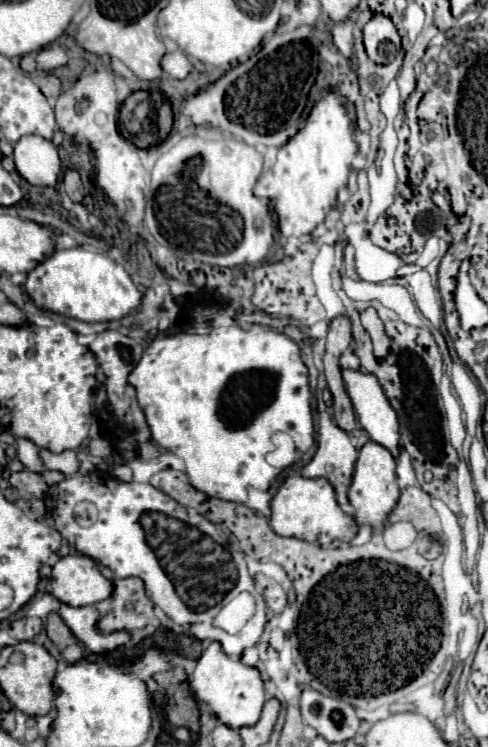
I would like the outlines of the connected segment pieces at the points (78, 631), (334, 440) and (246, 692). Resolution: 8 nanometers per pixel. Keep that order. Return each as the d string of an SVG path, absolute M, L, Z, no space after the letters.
M62 604L60 608L62 620L68 624L72 634L92 652L108 652L114 650L130 640L128 632L112 632L110 636L104 636L96 628L96 620L100 620L100 612L94 606L80 606L74 608L70 604Z
M320 412L318 414L318 450L314 454L314 458L302 468L302 476L306 478L326 478L334 490L336 490L336 498L338 504L344 508L344 512L350 514L350 504L348 504L348 484L352 482L352 472L354 472L354 464L356 464L356 448L350 442L350 436L334 424L334 420L328 416L328 412Z
M212 642L198 658L196 670L190 676L190 688L198 702L208 704L208 710L216 714L220 722L224 722L234 730L256 724L262 714L262 706L266 702L264 682L260 678L258 668L246 666L240 660L226 656L218 642Z

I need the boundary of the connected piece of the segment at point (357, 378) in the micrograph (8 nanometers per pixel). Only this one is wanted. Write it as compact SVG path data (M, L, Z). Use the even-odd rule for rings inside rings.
M344 368L342 370L342 378L344 378L344 384L346 384L348 396L350 396L352 404L354 404L354 412L360 418L362 428L368 432L368 436L374 442L386 446L392 452L392 456L398 458L400 456L400 426L398 426L398 416L396 416L394 408L388 404L388 398L384 396L384 392L382 392L380 382L376 380L376 376Z

